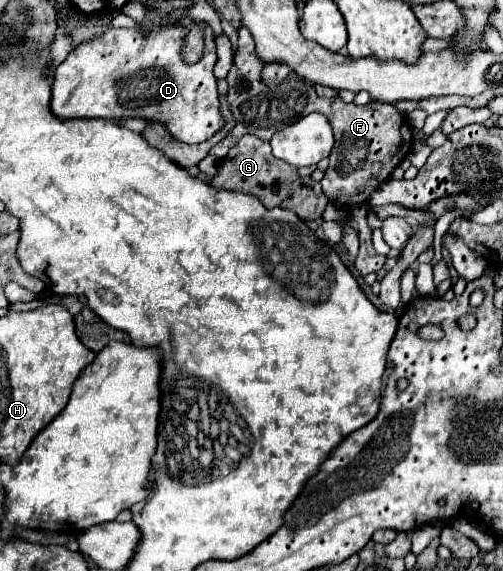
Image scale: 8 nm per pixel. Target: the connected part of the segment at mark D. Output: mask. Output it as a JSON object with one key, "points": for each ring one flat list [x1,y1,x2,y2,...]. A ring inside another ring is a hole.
{"points":[[155,24,155,30,151,30,151,34,145,38,141,32,137,30,115,30,115,28,109,28,103,36,95,38,95,40,89,40,87,44,79,44,77,48,73,48,67,56,67,60,63,64,57,66,55,70,55,80,53,80,53,86,51,86,51,112,57,116,57,118,127,118,127,116,137,116,137,118,147,118,147,116,155,116,155,120,163,120,167,124,167,130,179,138,179,140,185,140,185,142,203,142,207,138,211,138,221,126,223,126,223,118,219,114,219,100,217,100,217,80,213,76,213,66,215,66,215,42,213,42,213,30,211,28,205,28,205,54,201,58,201,62,197,64,183,64,181,62,181,56,179,56,179,48,181,48,181,40,183,40,183,28,181,26,167,26,167,28,161,28,161,24]]}

